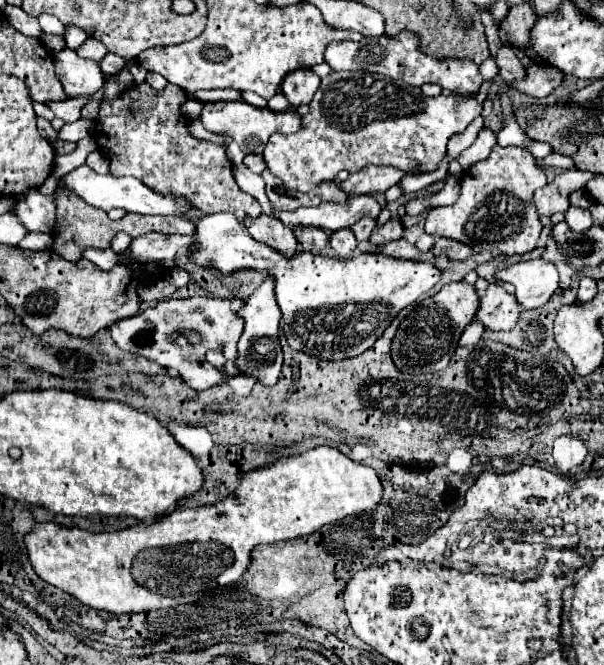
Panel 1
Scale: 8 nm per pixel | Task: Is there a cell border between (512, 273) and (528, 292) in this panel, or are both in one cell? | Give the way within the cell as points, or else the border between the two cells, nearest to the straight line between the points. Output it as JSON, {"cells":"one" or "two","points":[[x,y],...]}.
{"cells":"one","points":[[520,284]]}

